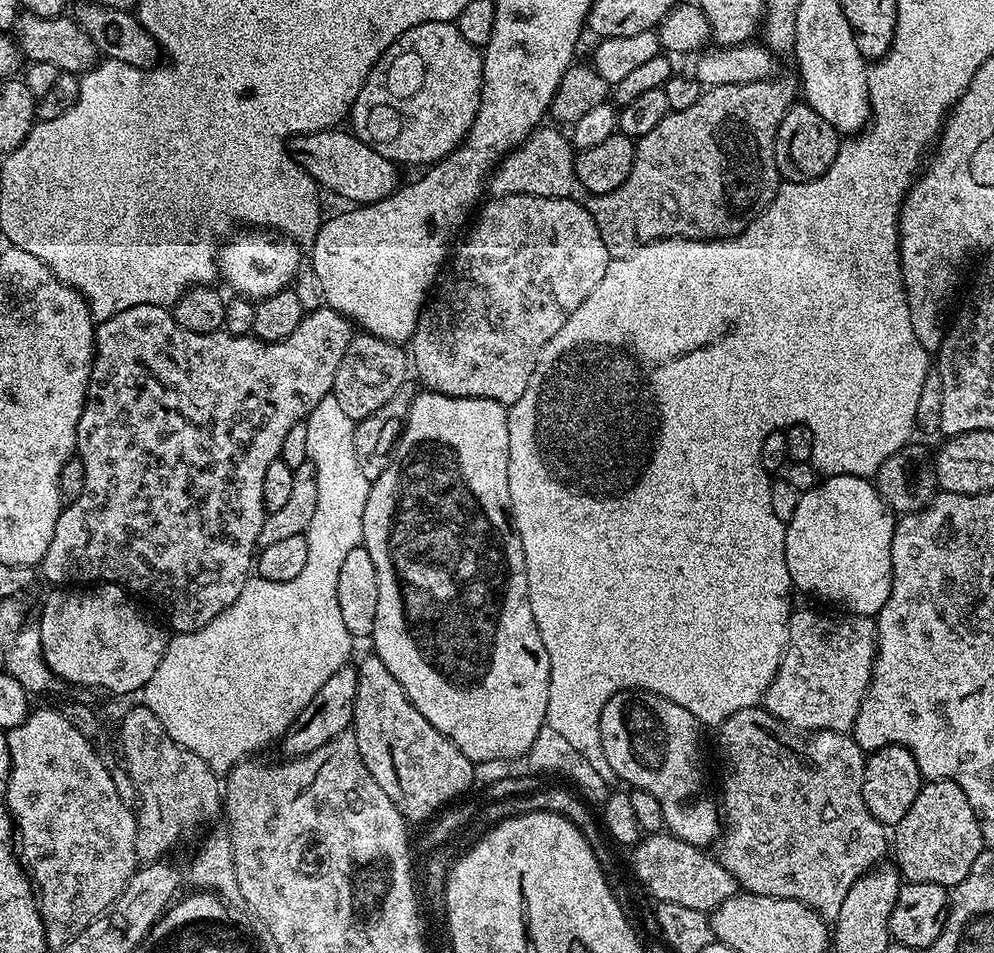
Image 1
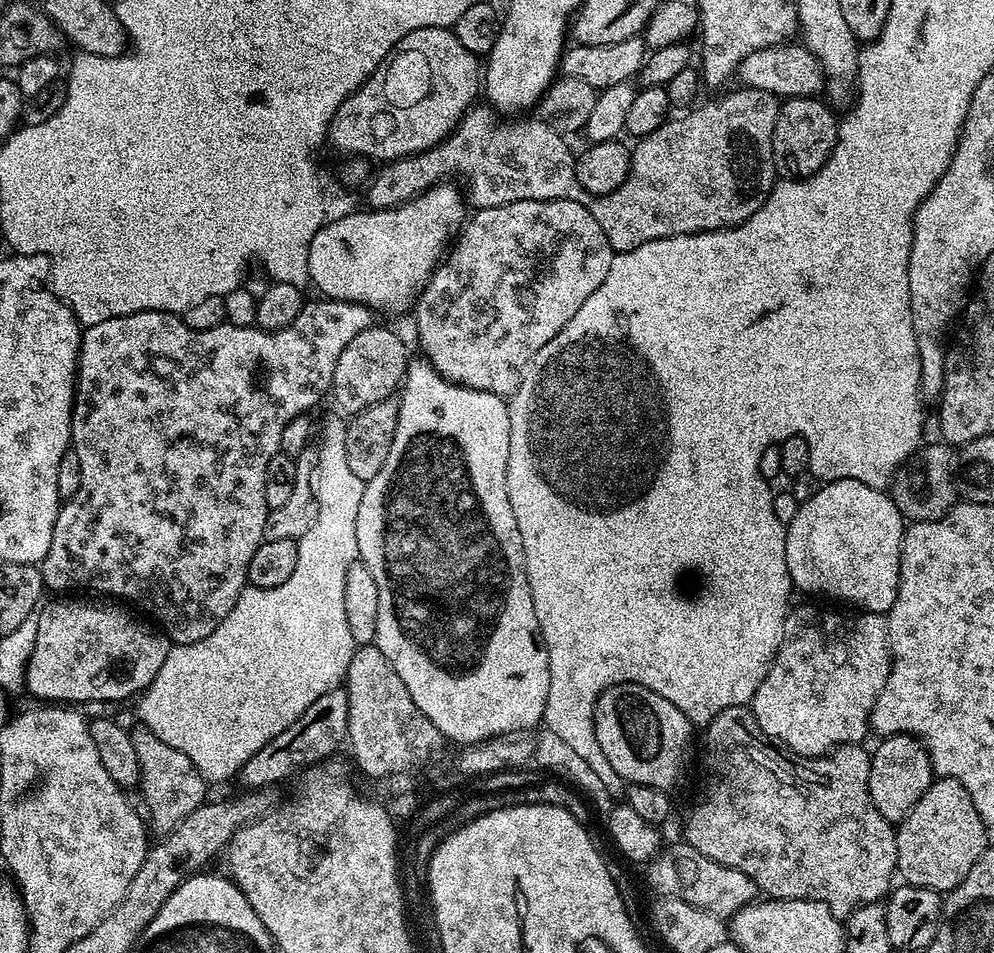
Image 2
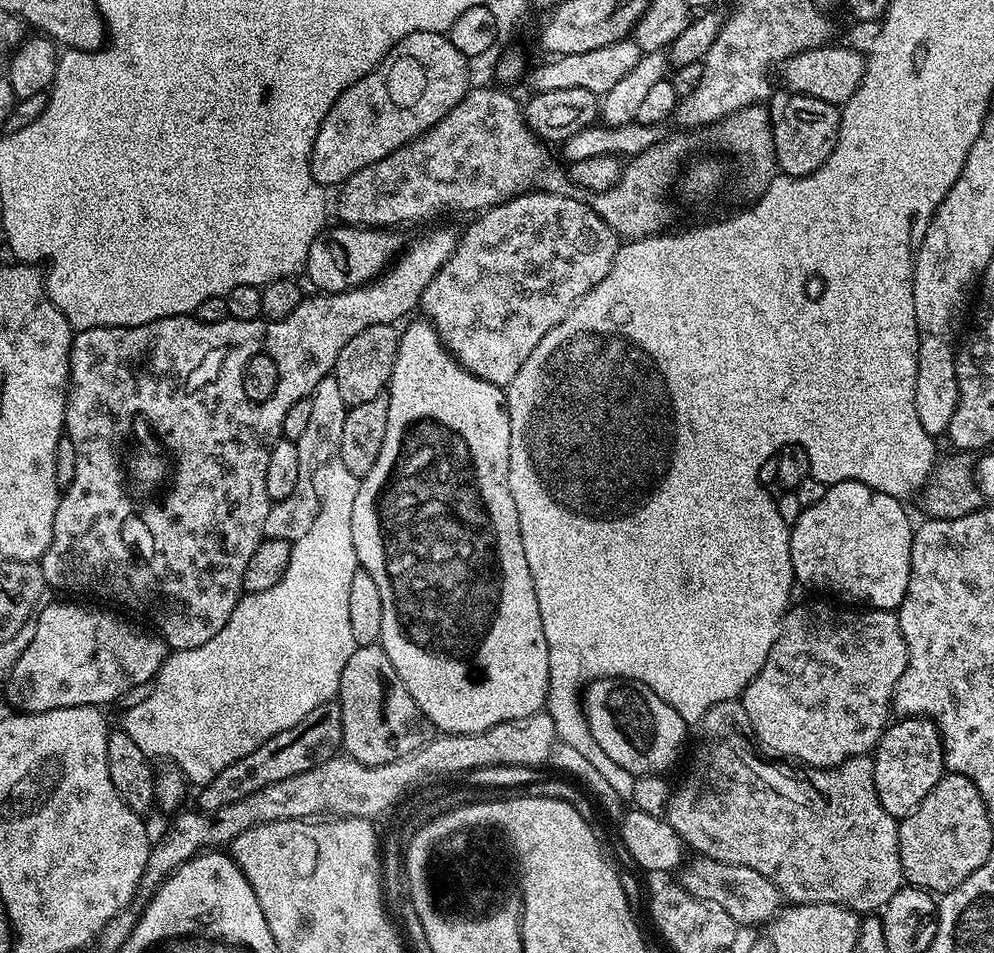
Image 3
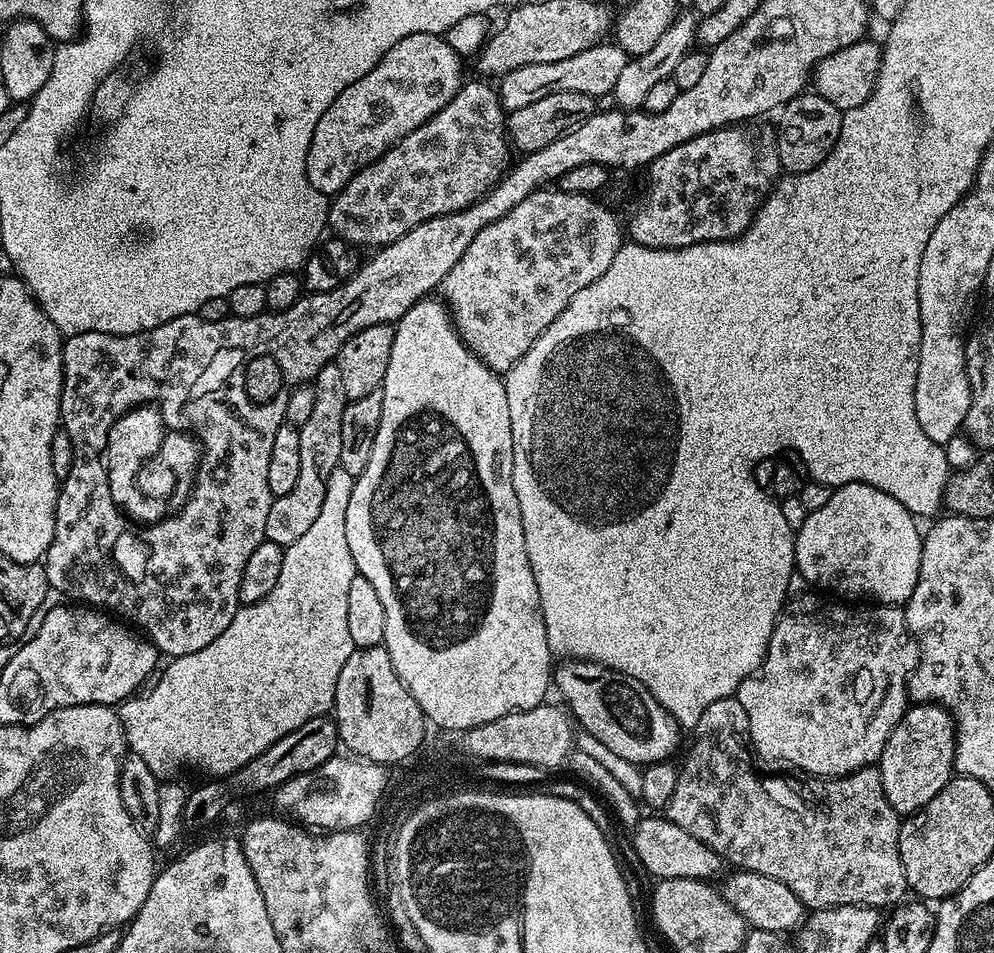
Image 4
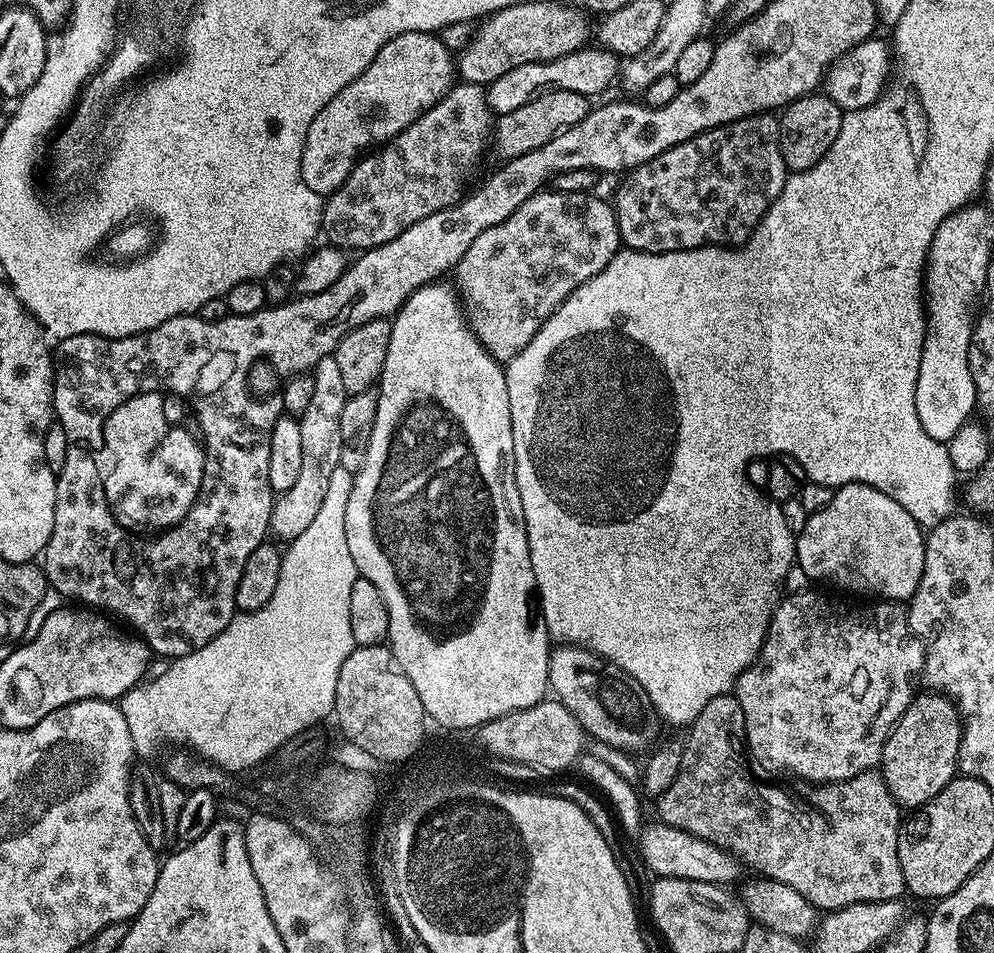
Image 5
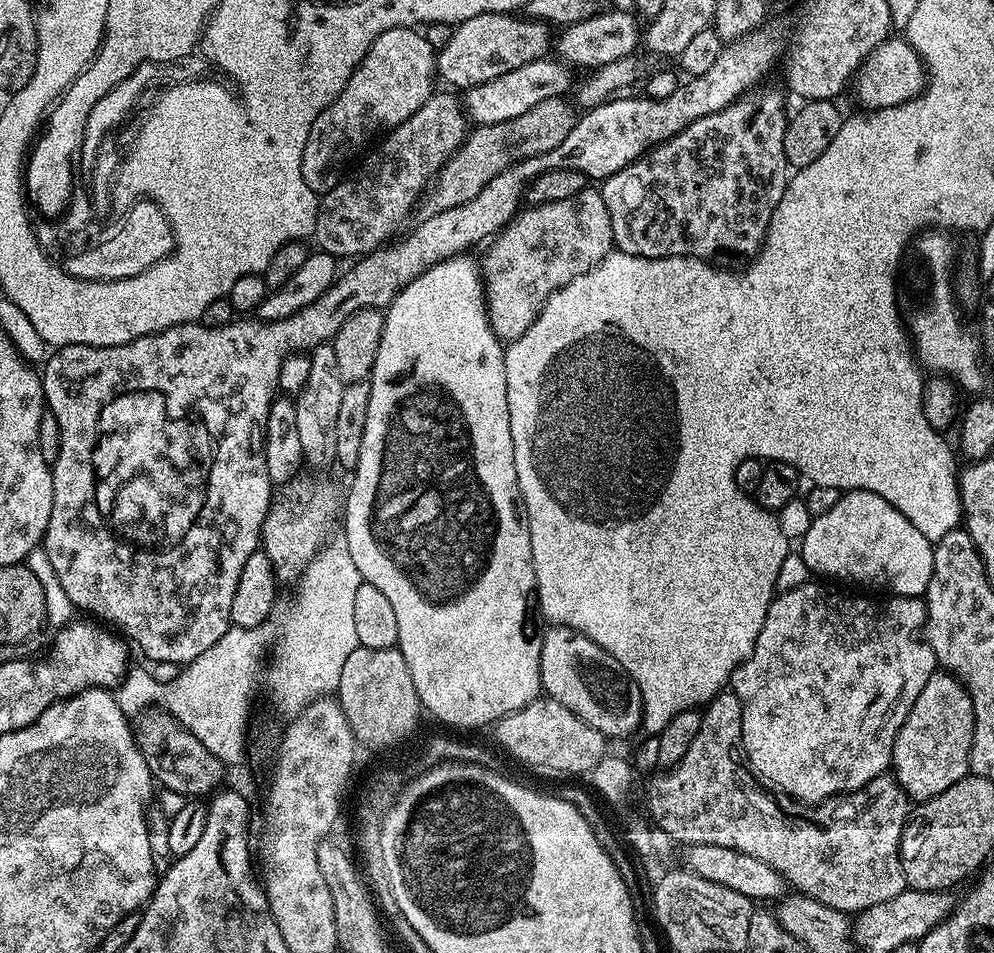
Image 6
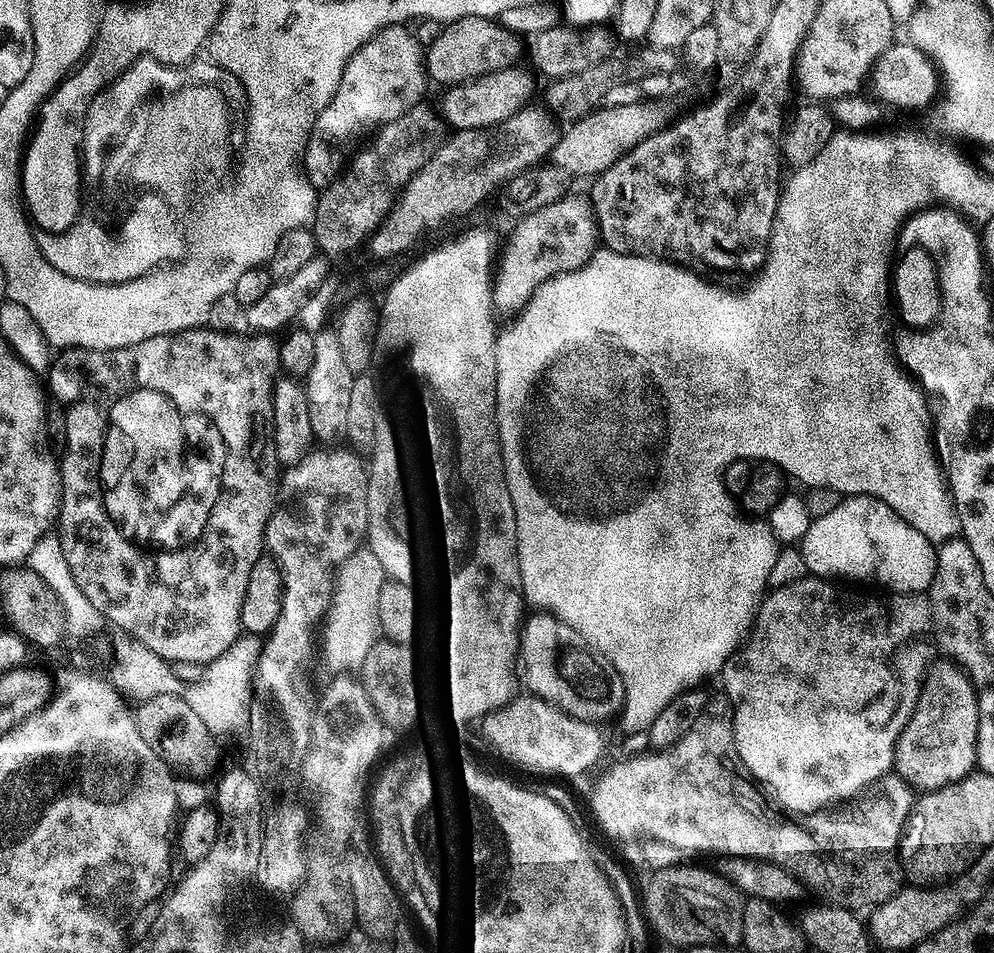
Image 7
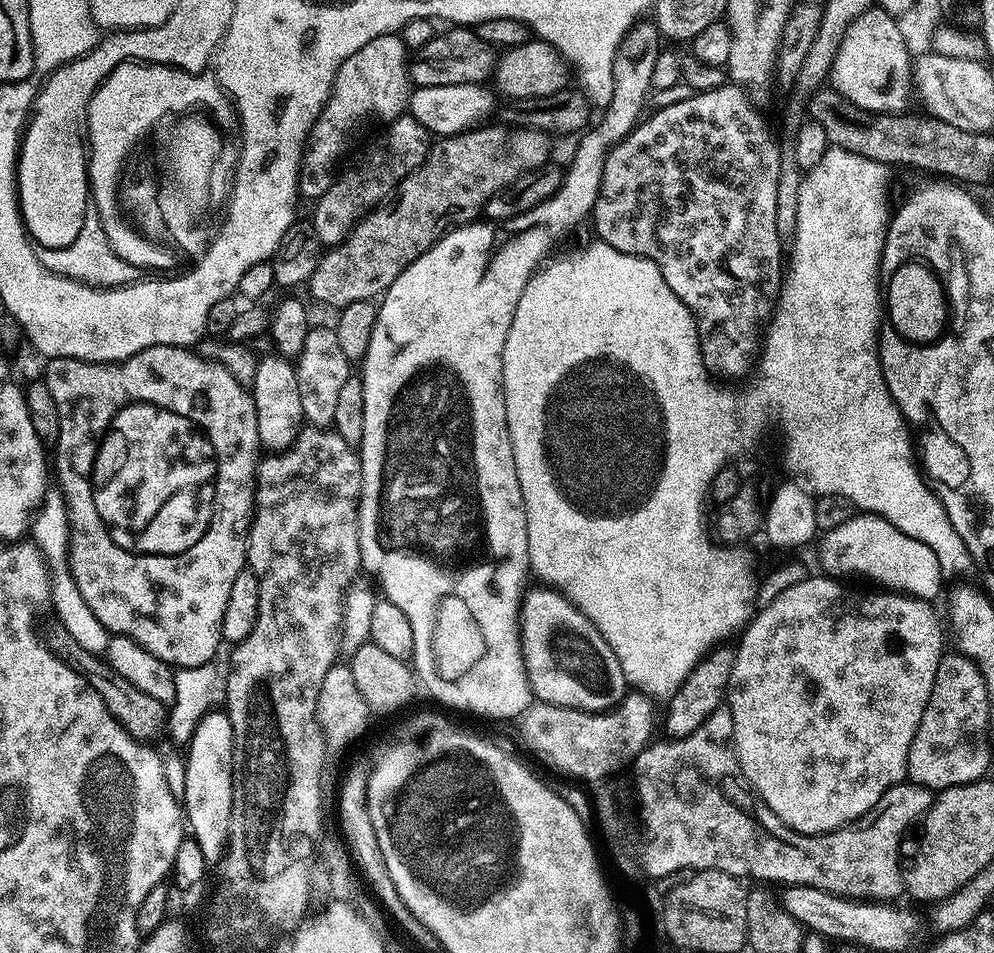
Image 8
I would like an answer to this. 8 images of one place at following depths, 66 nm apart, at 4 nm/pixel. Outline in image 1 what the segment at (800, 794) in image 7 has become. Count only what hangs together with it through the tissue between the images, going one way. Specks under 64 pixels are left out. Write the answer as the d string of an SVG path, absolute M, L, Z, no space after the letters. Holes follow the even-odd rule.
M812 608L793 611L788 618L788 647L762 701L762 706L776 719L808 734L823 731L847 733L855 725L860 704L872 684L872 668L876 665L875 619L851 614L836 615L840 616L815 612Z

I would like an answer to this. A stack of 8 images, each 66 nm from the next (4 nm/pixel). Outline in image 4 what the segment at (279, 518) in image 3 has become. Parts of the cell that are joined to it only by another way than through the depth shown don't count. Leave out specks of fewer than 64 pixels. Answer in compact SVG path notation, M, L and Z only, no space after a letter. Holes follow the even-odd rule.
M336 363L322 366L318 370L314 381L316 393L314 394L314 411L310 418L299 425L301 443L300 454L302 462L298 469L298 483L294 490L285 496L277 496L270 506L270 514L266 518L266 534L264 539L275 544L290 545L298 542L306 530L322 514L322 502L326 502L326 486L328 478L326 470L340 467L339 455L342 443L342 414L348 405L348 398L344 387L344 380L341 379L341 371Z

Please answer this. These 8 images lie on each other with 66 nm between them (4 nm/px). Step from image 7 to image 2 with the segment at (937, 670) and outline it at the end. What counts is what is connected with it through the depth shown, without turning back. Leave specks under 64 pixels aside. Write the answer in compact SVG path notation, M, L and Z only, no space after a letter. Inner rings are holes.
M885 736L879 743L876 752L874 748L871 753L870 798L874 806L878 806L878 814L882 814L882 818L896 826L908 817L910 810L914 810L918 798L922 798L922 794L926 794L926 790L932 784L932 763L927 751L915 736Z

